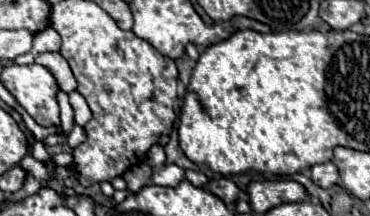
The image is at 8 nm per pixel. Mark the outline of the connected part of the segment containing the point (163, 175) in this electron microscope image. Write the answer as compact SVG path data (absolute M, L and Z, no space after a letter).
M164 165L160 169L154 169L152 173L152 183L154 185L164 185L164 187L176 187L184 179L184 169L178 165Z

